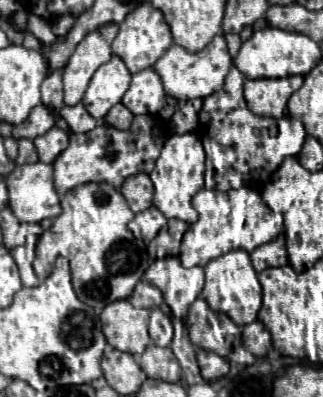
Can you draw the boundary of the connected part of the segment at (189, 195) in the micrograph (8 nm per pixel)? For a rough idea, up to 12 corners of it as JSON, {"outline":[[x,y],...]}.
{"outline":[[196,134],[166,140],[150,178],[166,218],[198,220],[204,148]]}

